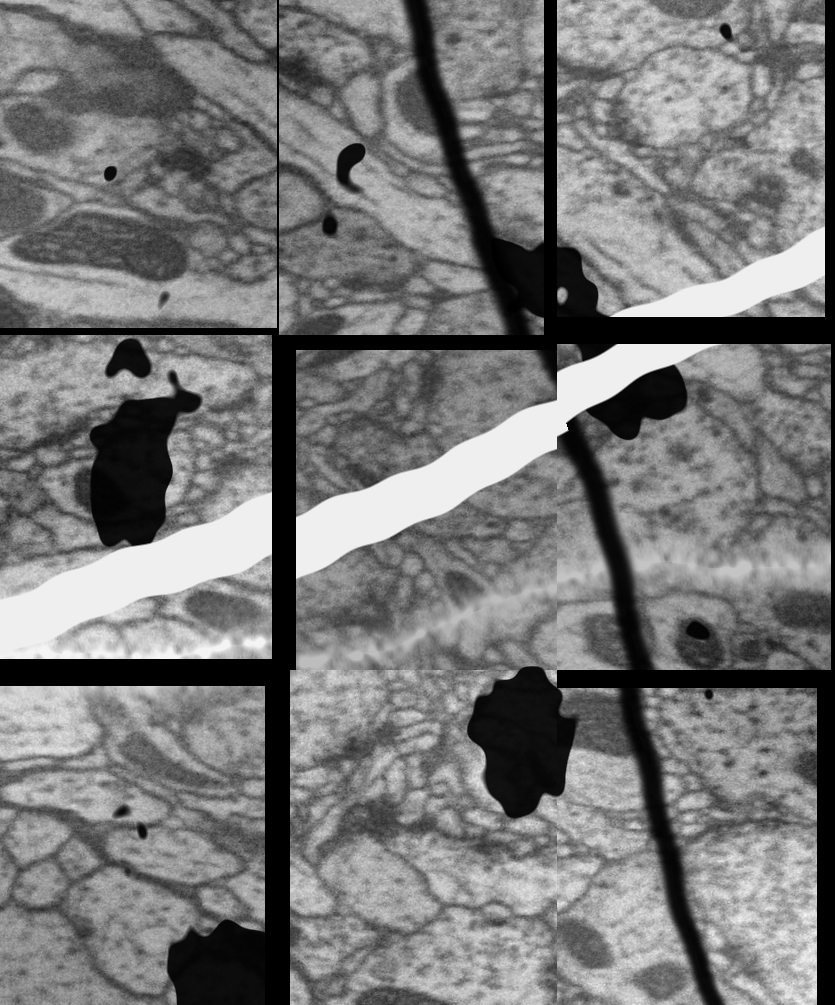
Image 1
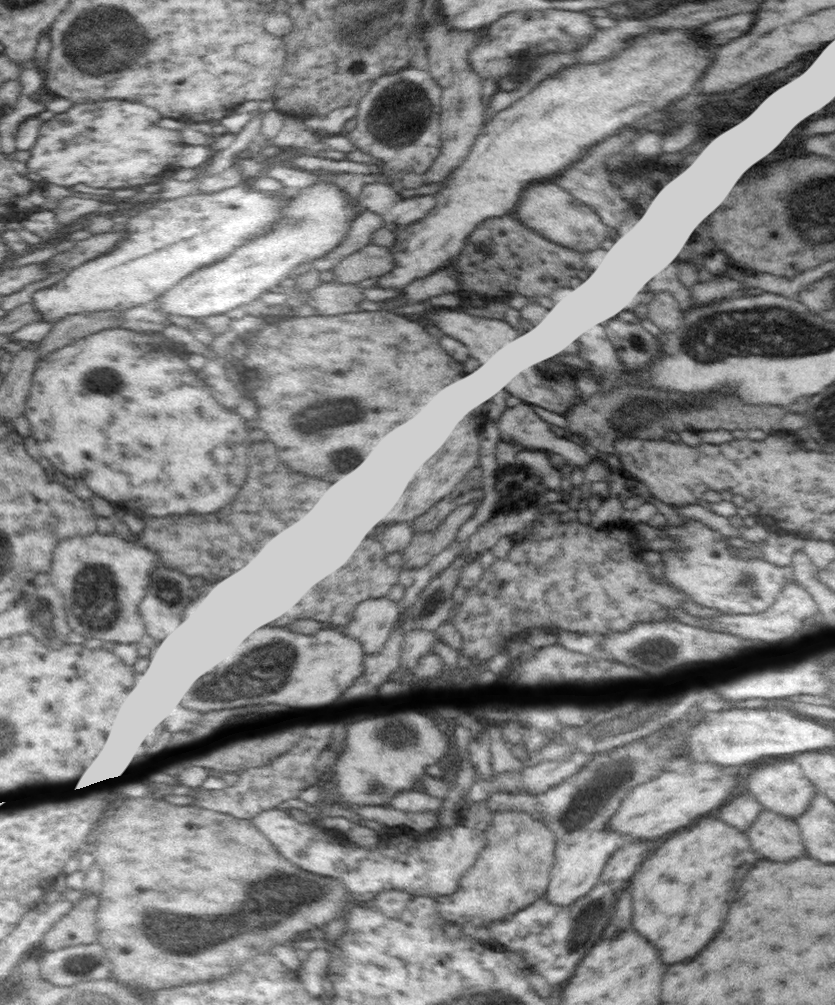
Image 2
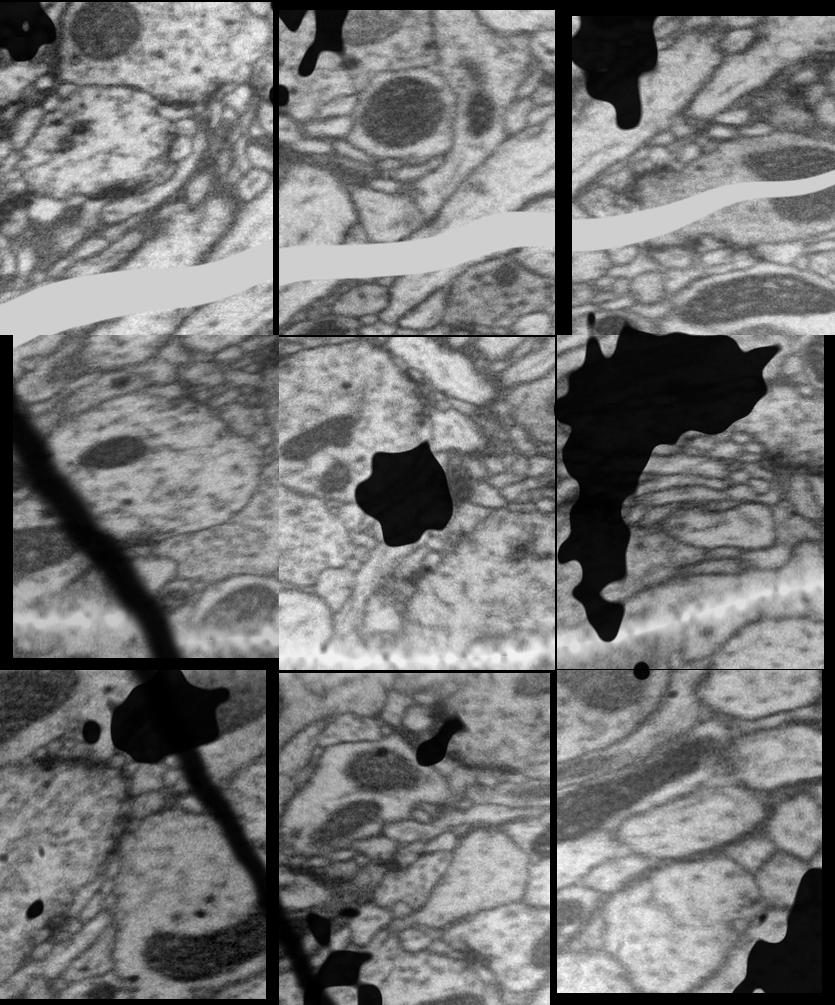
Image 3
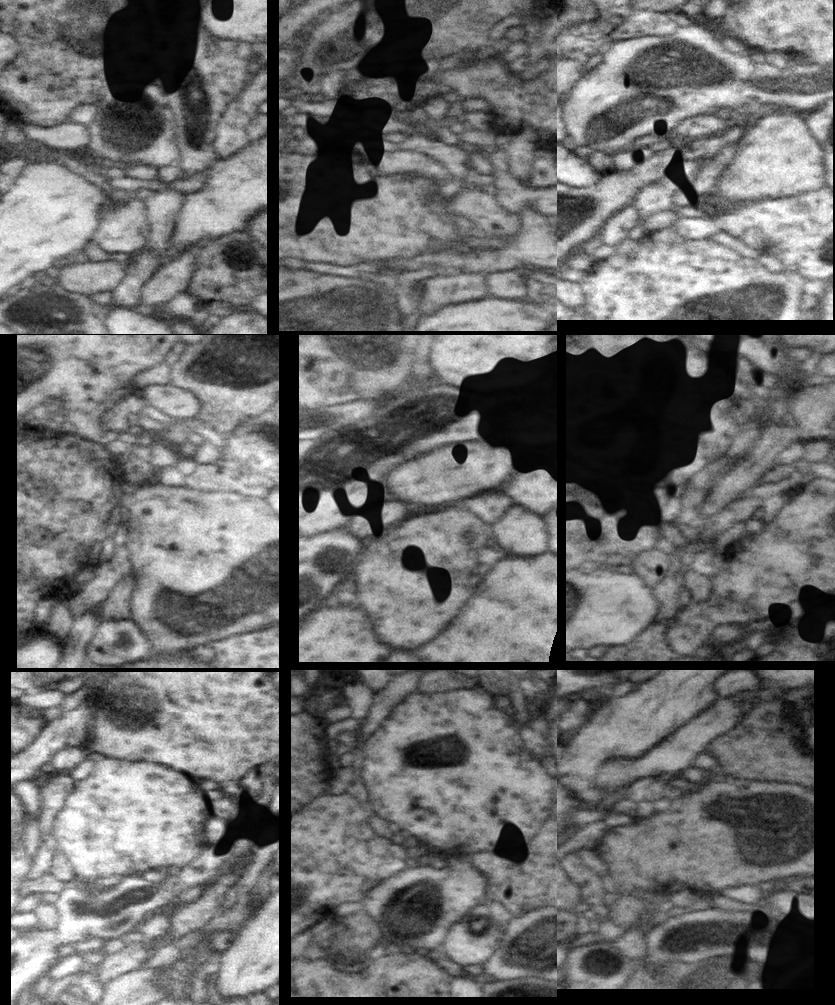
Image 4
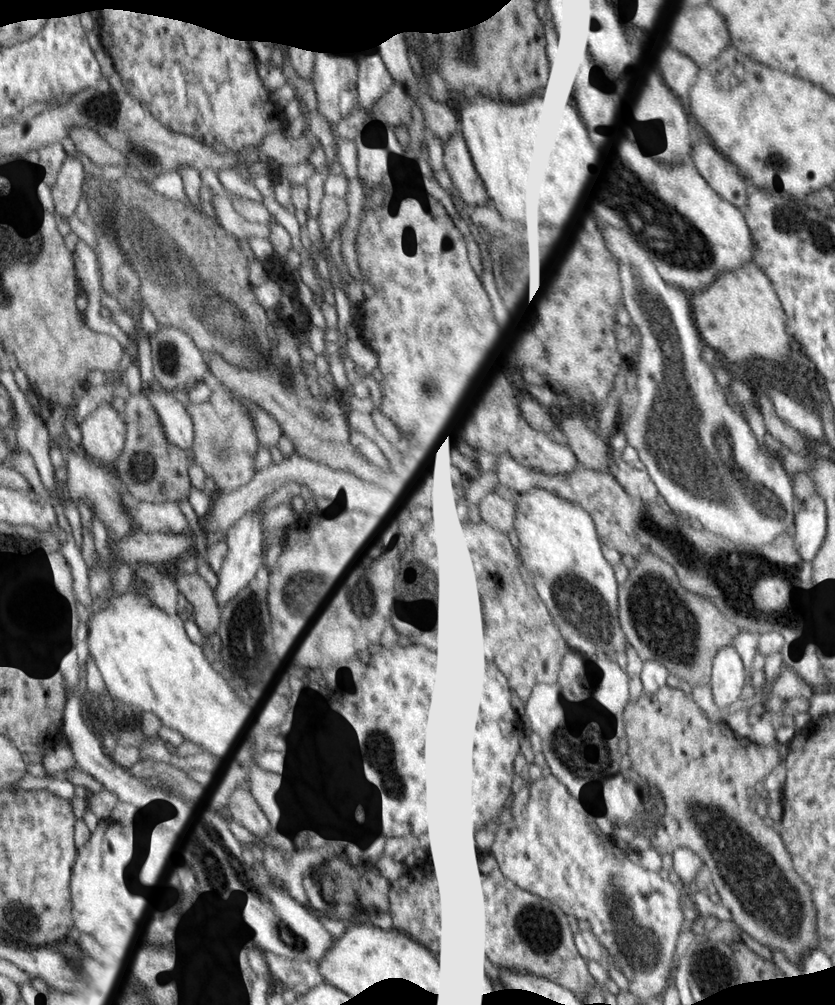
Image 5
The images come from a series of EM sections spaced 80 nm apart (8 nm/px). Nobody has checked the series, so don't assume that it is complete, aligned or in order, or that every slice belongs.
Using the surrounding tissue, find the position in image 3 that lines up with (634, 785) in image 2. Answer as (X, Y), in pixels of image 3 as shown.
(625, 807)

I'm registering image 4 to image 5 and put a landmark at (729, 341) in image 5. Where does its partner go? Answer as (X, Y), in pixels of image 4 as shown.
(766, 137)

